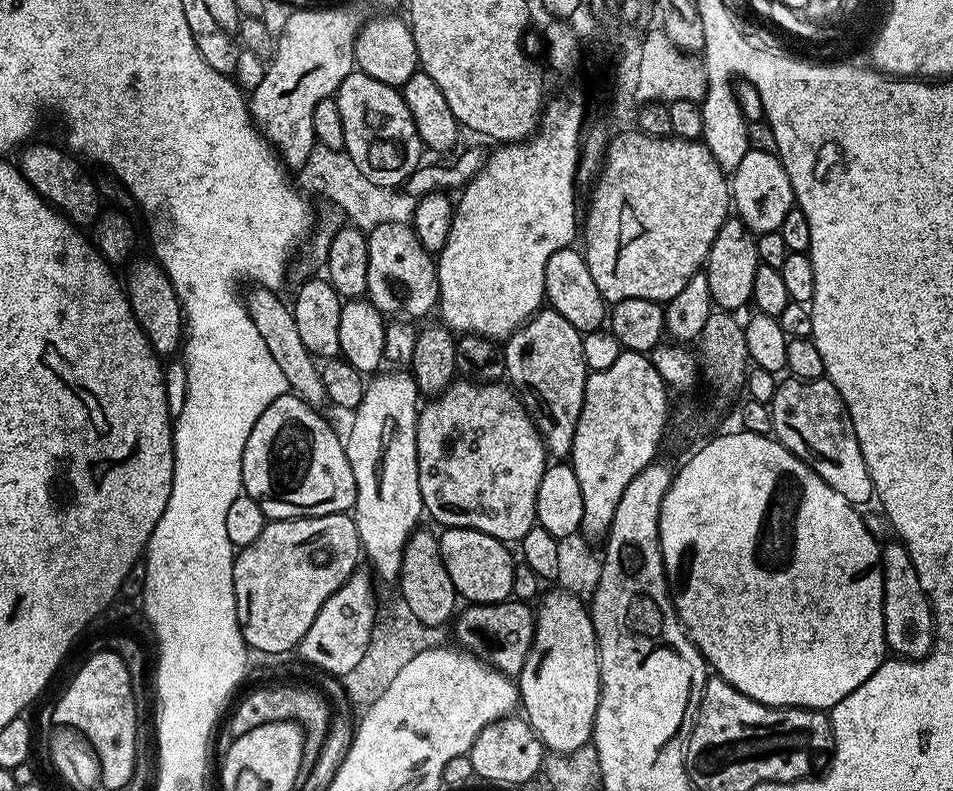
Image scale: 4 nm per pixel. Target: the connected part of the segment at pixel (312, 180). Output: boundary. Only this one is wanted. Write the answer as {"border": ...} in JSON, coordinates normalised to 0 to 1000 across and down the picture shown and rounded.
{"border":[[[335,181],[326,187],[325,197],[312,216],[311,230],[321,245],[338,245],[348,253],[362,277],[366,277],[366,284],[381,293],[390,292],[397,284],[414,278],[422,271],[427,272],[432,258],[431,252],[420,248],[419,241],[388,230],[364,192],[348,190]]]}

